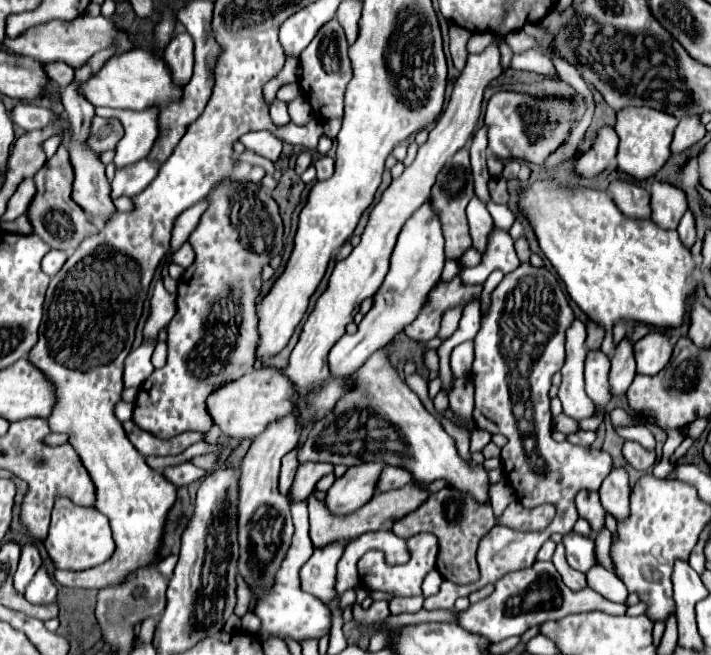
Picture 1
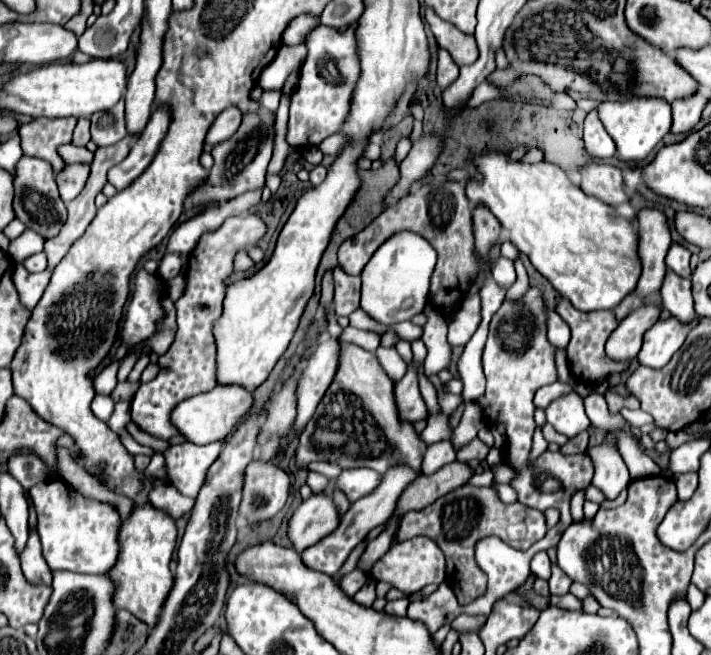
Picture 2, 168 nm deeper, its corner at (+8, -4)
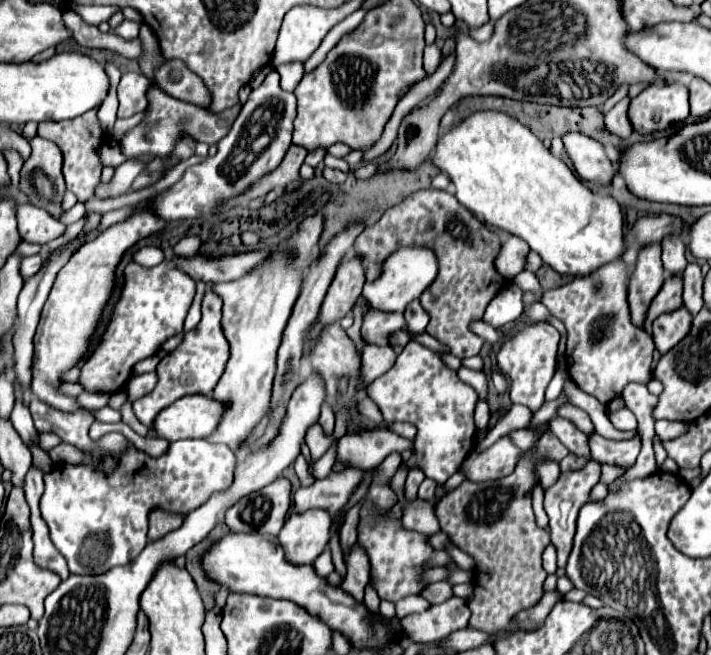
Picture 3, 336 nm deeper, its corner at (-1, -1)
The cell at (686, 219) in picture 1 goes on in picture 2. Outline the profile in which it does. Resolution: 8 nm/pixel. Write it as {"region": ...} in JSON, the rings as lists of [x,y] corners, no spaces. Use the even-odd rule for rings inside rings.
{"region":[[[672,244],[670,252],[668,252],[668,256],[666,256],[666,266],[672,268],[678,276],[690,278],[692,270],[690,270],[688,262],[690,262],[690,252],[688,252],[684,246],[680,246],[680,244]]]}

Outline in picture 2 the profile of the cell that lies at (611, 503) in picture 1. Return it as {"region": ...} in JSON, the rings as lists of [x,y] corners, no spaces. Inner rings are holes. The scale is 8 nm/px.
{"region":[[[610,442],[590,444],[586,448],[586,454],[592,458],[594,466],[594,480],[592,484],[600,488],[608,500],[614,500],[630,482],[628,468],[618,452],[618,448]]]}

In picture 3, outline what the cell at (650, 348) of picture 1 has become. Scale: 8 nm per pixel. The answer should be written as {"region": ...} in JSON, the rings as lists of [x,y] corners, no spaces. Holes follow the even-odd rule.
{"region":[[[685,307],[659,315],[653,321],[653,331],[651,331],[657,351],[661,355],[665,355],[669,349],[673,349],[689,333],[691,321],[693,321],[693,315],[689,315],[689,311],[685,311]]]}

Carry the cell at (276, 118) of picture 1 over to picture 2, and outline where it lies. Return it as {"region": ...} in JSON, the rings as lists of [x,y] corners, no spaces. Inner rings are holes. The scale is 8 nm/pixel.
{"region":[[[264,90],[262,98],[260,98],[260,104],[272,112],[278,110],[278,104],[280,104],[280,98],[282,98],[282,90]]]}

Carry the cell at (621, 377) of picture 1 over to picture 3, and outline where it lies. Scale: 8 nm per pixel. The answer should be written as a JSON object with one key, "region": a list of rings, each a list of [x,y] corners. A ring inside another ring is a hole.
{"region":[[[667,277],[661,291],[657,293],[657,297],[651,301],[649,309],[647,309],[647,315],[645,315],[645,329],[651,327],[651,323],[667,313],[667,311],[675,311],[677,307],[681,307],[681,291],[683,291],[683,283],[681,283],[681,277]]]}

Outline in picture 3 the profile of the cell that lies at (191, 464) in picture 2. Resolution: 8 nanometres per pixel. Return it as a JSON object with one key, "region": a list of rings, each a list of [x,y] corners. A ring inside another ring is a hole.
{"region":[[[205,439],[203,441],[173,441],[169,445],[167,453],[157,457],[157,459],[149,457],[147,453],[135,449],[129,443],[127,453],[123,453],[119,457],[119,467],[109,475],[95,471],[95,467],[91,467],[91,465],[55,465],[51,473],[45,473],[45,493],[41,497],[41,515],[43,515],[43,519],[45,519],[45,523],[51,531],[51,541],[57,547],[57,551],[65,557],[67,565],[69,565],[69,571],[77,573],[77,575],[99,575],[99,573],[105,573],[105,571],[117,567],[117,565],[127,565],[129,561],[133,561],[143,551],[143,547],[149,541],[147,539],[147,515],[153,507],[163,507],[165,511],[171,511],[171,513],[189,513],[189,511],[201,507],[213,493],[219,493],[221,489],[225,491],[229,487],[229,483],[233,483],[233,471],[235,471],[235,453],[223,443],[211,443],[211,441],[205,441]]]}

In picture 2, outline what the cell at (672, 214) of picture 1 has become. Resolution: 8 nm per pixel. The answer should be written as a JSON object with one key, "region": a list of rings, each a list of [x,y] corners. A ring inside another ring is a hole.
{"region":[[[644,208],[640,214],[638,214],[638,258],[642,262],[642,274],[640,274],[640,280],[636,284],[636,290],[632,294],[628,294],[628,298],[624,298],[624,302],[620,302],[620,306],[614,308],[614,314],[618,320],[626,318],[640,302],[644,302],[644,298],[656,290],[660,290],[662,286],[662,280],[664,280],[664,274],[666,274],[666,264],[664,264],[664,258],[666,258],[666,252],[672,244],[672,238],[670,238],[670,228],[668,228],[668,222],[666,222],[666,216],[660,212],[660,210],[654,210],[654,208]]]}

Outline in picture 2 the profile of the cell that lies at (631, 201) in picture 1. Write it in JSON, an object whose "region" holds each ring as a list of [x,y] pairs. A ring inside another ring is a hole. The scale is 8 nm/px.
{"region":[[[588,164],[580,168],[582,174],[582,184],[580,188],[586,194],[592,194],[596,198],[600,198],[602,202],[614,206],[620,202],[628,202],[628,196],[624,192],[624,182],[622,182],[622,174],[616,166],[610,164]]]}

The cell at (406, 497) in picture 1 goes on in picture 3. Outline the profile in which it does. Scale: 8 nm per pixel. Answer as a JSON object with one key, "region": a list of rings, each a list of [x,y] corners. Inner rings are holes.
{"region":[[[501,437],[483,453],[469,453],[469,457],[461,465],[461,473],[469,481],[489,481],[501,479],[513,471],[521,457],[521,451],[509,441],[509,437]]]}

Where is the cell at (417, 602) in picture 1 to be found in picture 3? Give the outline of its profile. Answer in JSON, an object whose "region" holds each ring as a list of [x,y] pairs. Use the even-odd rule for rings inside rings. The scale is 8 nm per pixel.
{"region":[[[405,597],[395,607],[397,607],[397,619],[403,619],[403,617],[407,617],[411,613],[425,611],[429,607],[429,603],[425,599],[421,599],[421,597]]]}

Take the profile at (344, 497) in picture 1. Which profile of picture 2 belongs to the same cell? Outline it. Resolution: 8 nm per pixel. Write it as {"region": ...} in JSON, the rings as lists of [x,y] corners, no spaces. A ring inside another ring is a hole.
{"region":[[[312,494],[288,520],[288,538],[296,552],[304,552],[340,524],[336,504],[326,494]]]}

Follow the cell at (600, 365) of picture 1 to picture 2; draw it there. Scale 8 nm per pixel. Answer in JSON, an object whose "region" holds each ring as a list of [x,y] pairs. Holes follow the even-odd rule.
{"region":[[[590,392],[586,398],[584,398],[584,406],[586,406],[586,414],[590,418],[590,422],[596,426],[596,428],[604,428],[604,430],[618,430],[622,428],[626,422],[620,414],[612,414],[606,406],[606,400],[602,394],[598,392]]]}

